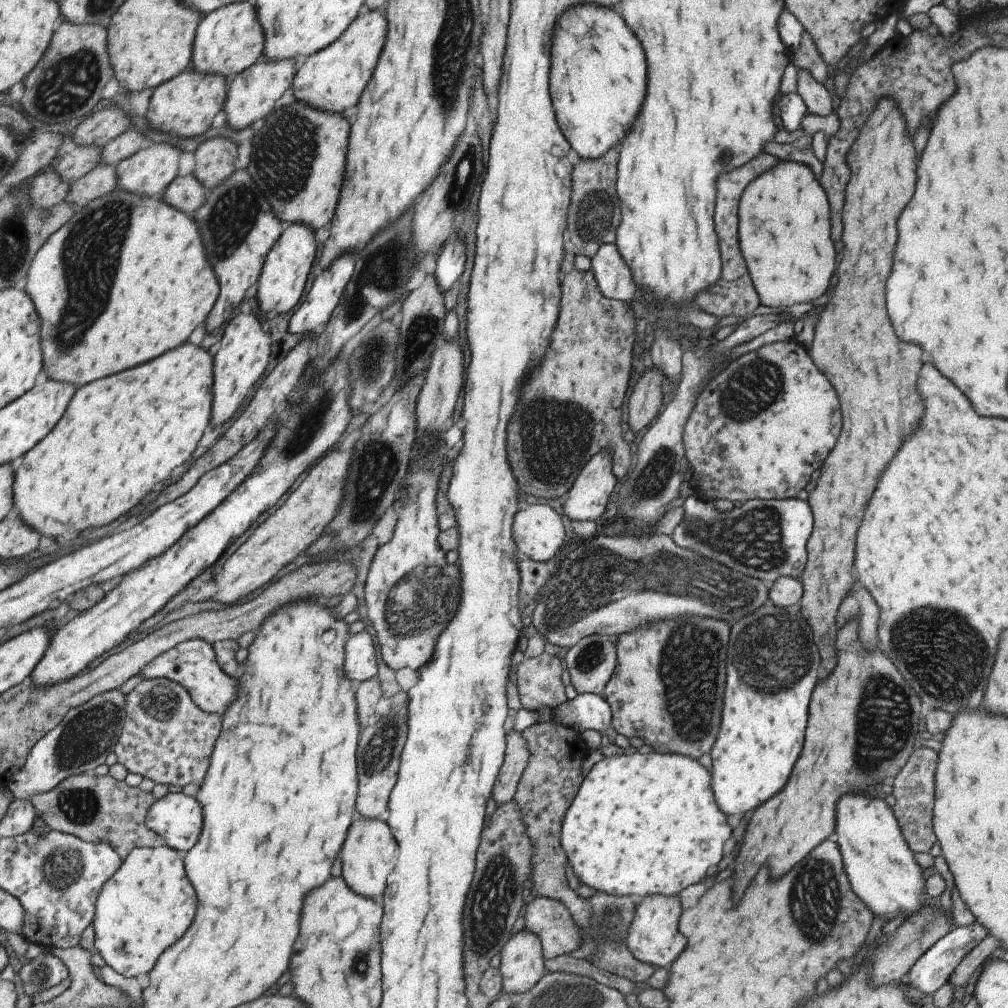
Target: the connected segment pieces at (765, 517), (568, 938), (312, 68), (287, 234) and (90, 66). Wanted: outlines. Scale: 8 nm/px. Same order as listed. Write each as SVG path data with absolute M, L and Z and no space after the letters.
M689 496L682 503L683 517L669 537L681 548L699 553L764 584L772 583L779 576L799 576L805 566L805 544L813 522L809 506L795 498L751 499L742 504L739 508L719 512L712 501Z
M532 896L525 901L522 911L525 917L523 929L536 935L547 934L540 938L542 957L552 959L577 950L580 944L580 932L572 921L572 914L561 902L551 897Z
M364 10L339 40L299 64L292 84L295 100L314 109L323 108L325 112L333 113L347 112L349 108L357 106L375 72L383 46L386 46L387 35L389 22L385 14L381 10L377 12Z
M289 224L287 230L281 235L278 243L267 255L262 275L259 279L258 299L260 311L265 314L276 312L276 314L287 314L291 312L303 298L305 286L311 276L311 268L317 256L317 242L315 242L315 230L306 225Z
M64 22L54 34L54 38L46 52L46 56L39 61L34 71L31 71L24 81L25 96L21 99L21 110L29 120L38 125L61 124L79 120L91 114L93 108L99 106L103 100L103 91L114 77L109 54L110 36L107 28L102 25L76 25Z

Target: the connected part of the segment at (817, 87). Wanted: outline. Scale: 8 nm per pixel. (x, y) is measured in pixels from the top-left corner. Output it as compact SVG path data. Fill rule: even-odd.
M797 69L796 81L796 93L805 104L807 114L823 116L831 113L833 100L823 83L817 82L805 69Z

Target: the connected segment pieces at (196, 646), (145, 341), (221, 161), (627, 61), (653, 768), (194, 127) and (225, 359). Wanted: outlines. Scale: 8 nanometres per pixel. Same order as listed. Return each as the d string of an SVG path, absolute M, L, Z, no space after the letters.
M204 638L189 639L171 647L148 664L140 674L145 678L166 678L182 684L199 708L216 716L223 716L227 706L237 698L237 682L241 682L221 668L214 645Z
M117 188L107 196L91 201L83 210L77 211L71 217L71 220L68 220L63 228L53 233L53 236L48 238L47 244L41 250L38 250L28 274L26 291L34 300L42 320L43 356L45 356L43 358L43 374L51 380L61 380L63 383L69 382L69 384L75 384L75 386L85 386L85 384L89 384L97 378L105 378L105 376L119 374L123 370L141 366L141 364L153 360L153 358L165 354L167 350L173 350L173 348L187 343L187 340L191 338L191 334L203 322L206 322L211 311L214 310L221 288L218 276L211 262L209 262L206 248L201 240L202 234L199 234L199 225L195 217L190 217L179 209L169 206L164 198L142 197L126 193Z
M210 138L197 147L194 158L193 174L210 191L237 171L239 148L225 138Z
M585 4L569 8L559 16L555 32L551 32L551 68L549 68L549 96L559 130L567 144L580 158L599 158L610 146L619 143L625 130L635 120L645 96L645 56L639 40L631 34L623 20L611 6Z
M657 751L645 752L639 754L621 754L620 756L603 757L603 759L595 763L588 774L584 777L576 790L571 804L568 804L567 810L564 812L560 822L560 845L566 854L568 860L573 868L573 872L578 880L594 888L597 891L603 891L608 895L623 895L634 897L635 899L643 898L651 895L661 895L664 897L679 894L683 888L697 884L705 874L707 868L715 866L723 852L723 844L731 834L731 827L727 826L725 814L716 805L713 791L710 787L710 771L708 771L698 760L689 758L685 755L675 753L662 753Z
M189 68L154 90L146 120L163 134L179 138L201 136L211 128L217 114L224 110L230 81L221 75L206 75Z
M237 314L220 333L220 349L214 356L214 406L212 427L223 426L232 421L249 396L249 390L269 372L272 344L269 334L263 330L255 314Z

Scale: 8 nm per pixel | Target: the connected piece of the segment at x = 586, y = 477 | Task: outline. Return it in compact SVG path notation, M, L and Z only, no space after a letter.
M607 449L595 453L578 472L571 488L566 492L566 500L563 504L564 520L597 520L605 508L607 496L618 480L612 473L612 456Z

